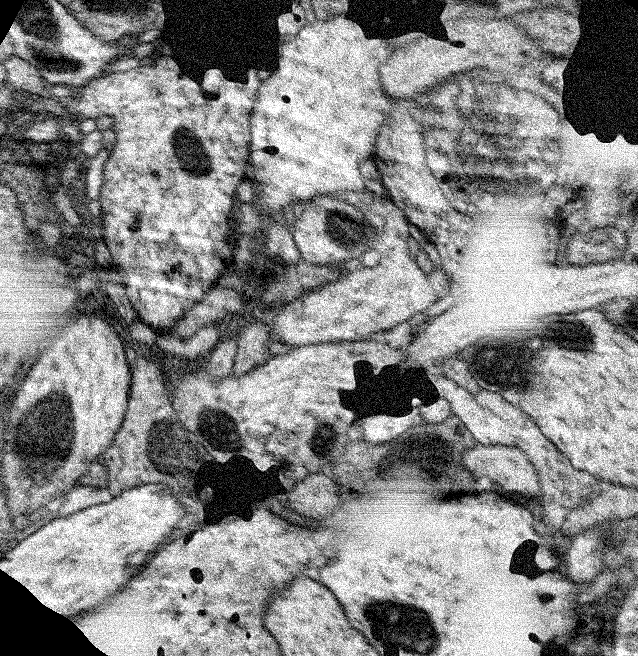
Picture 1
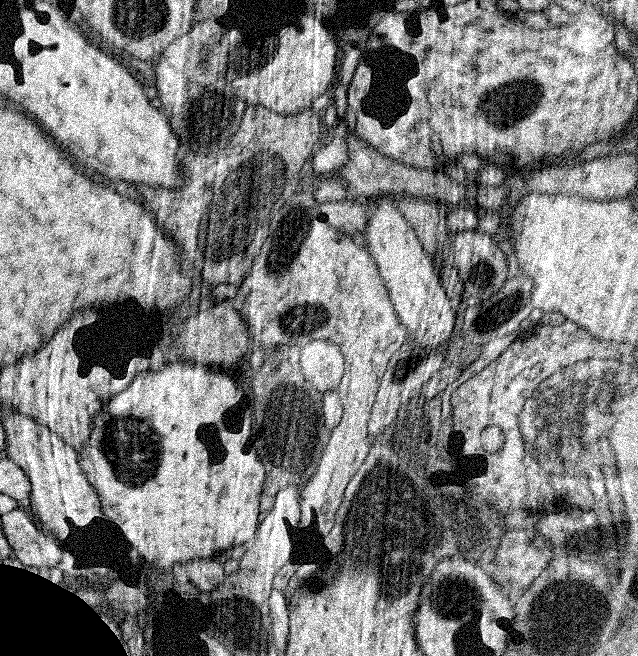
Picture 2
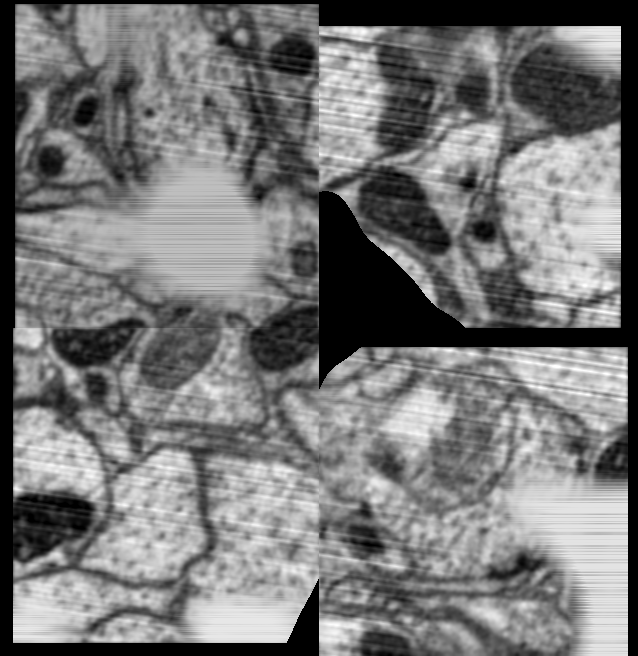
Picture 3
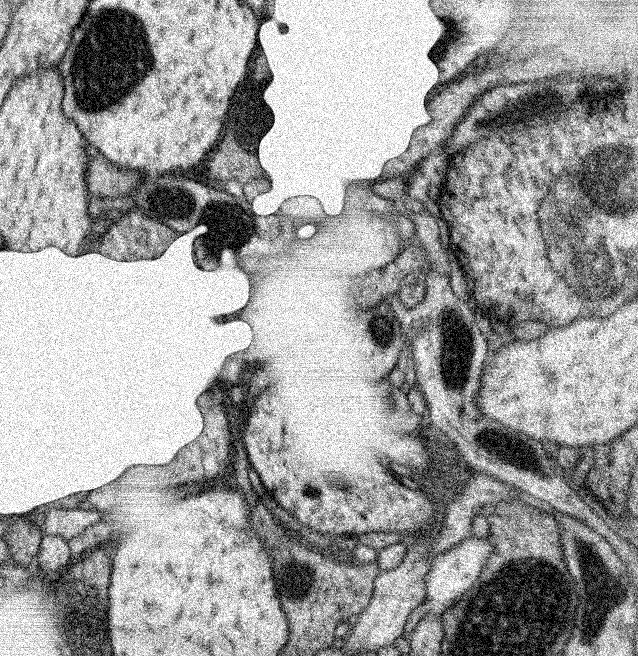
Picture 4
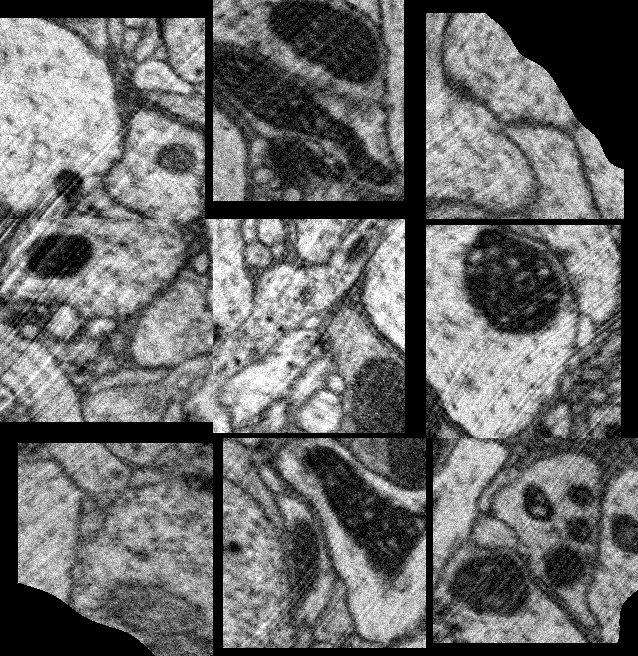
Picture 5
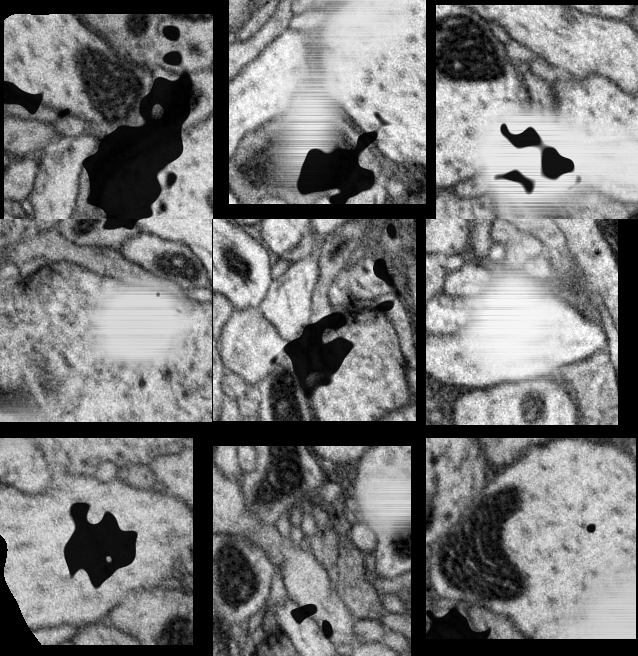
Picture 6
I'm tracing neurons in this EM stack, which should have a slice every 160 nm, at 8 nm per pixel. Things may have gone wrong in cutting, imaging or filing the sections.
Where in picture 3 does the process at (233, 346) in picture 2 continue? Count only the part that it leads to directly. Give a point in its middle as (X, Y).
(101, 425)

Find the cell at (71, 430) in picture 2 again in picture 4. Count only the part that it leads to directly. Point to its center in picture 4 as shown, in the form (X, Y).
(35, 184)

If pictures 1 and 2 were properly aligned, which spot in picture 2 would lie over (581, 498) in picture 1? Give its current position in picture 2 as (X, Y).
(265, 587)

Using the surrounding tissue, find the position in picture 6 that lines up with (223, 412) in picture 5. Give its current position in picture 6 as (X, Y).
(279, 300)

